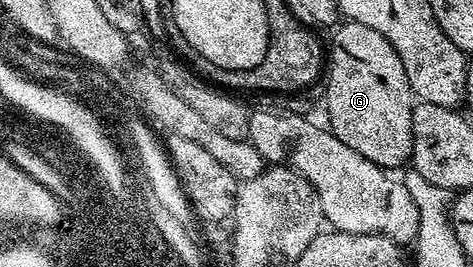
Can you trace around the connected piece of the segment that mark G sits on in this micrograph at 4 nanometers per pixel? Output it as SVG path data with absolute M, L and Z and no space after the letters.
M347 20L333 33L330 45L328 41L328 68L324 73L328 128L341 143L379 168L396 171L411 160L414 152L412 111L416 98L410 90L404 63L400 63L392 43L380 31L364 27L364 23Z

